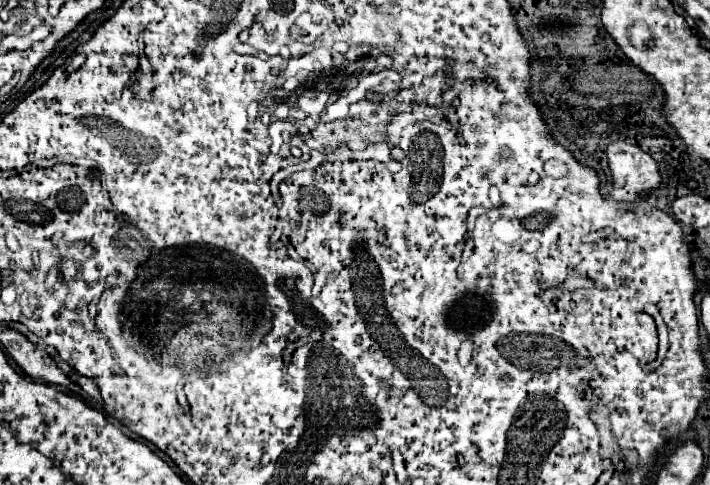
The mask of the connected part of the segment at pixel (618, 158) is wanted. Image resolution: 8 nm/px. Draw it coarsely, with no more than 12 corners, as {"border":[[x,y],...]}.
{"border":[[626,141],[610,143],[612,199],[660,185],[656,161]]}

